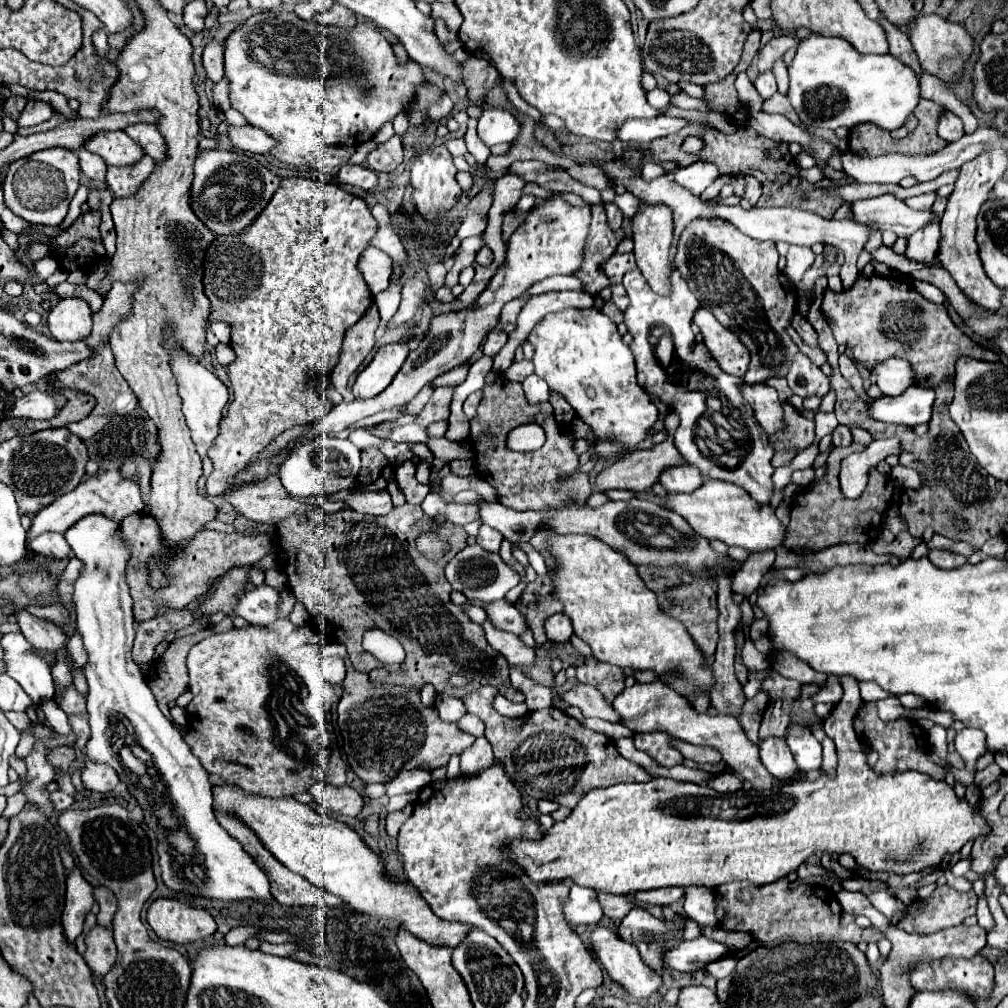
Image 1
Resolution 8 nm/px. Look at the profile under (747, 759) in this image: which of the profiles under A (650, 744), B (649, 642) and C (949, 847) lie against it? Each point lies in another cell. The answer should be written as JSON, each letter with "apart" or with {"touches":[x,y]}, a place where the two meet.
{"A":{"touches":[654,731]},"B":{"touches":[673,689]},"C":{"touches":[760,790]}}

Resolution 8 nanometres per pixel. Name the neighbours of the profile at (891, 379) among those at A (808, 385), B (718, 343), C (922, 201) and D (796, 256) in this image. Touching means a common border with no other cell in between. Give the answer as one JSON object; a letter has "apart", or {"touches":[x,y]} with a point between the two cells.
{"A":"apart","B":"apart","C":"apart","D":"apart"}

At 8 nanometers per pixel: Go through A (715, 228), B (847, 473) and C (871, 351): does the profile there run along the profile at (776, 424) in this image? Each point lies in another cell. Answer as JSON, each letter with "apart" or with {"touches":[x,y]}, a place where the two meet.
{"A":{"touches":[754,383]},"B":"apart","C":"apart"}

